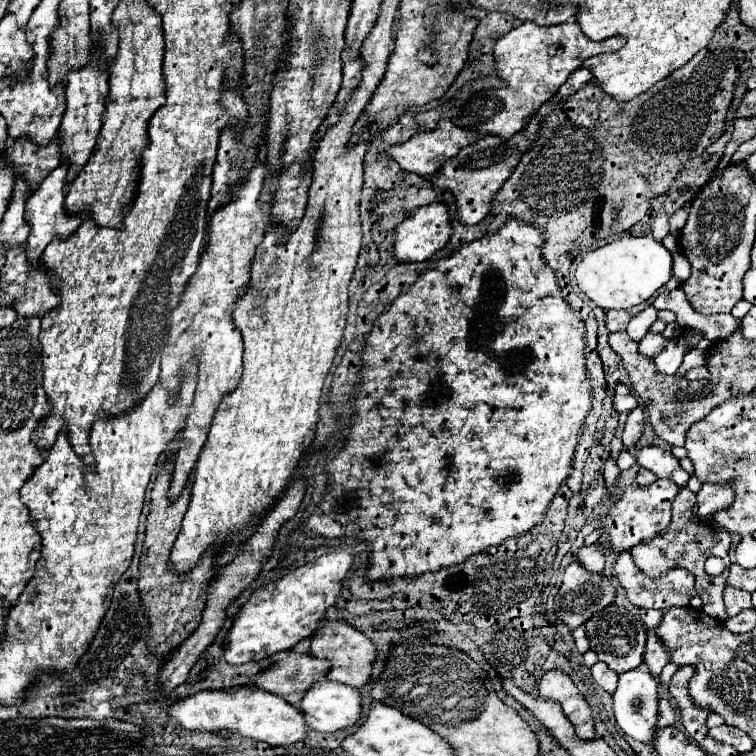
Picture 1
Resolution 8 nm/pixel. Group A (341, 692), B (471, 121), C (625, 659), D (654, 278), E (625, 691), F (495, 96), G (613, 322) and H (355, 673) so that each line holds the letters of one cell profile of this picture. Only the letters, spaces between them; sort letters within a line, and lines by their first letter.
A
B F
C
D
E
G
H

